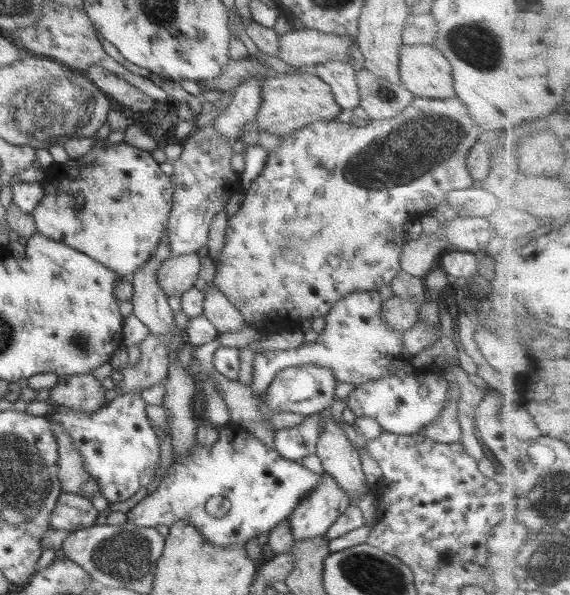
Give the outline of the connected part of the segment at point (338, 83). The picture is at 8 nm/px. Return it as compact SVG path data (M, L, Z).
M325 62L311 69L315 75L330 87L336 103L342 109L353 109L360 101L356 70L347 62Z

